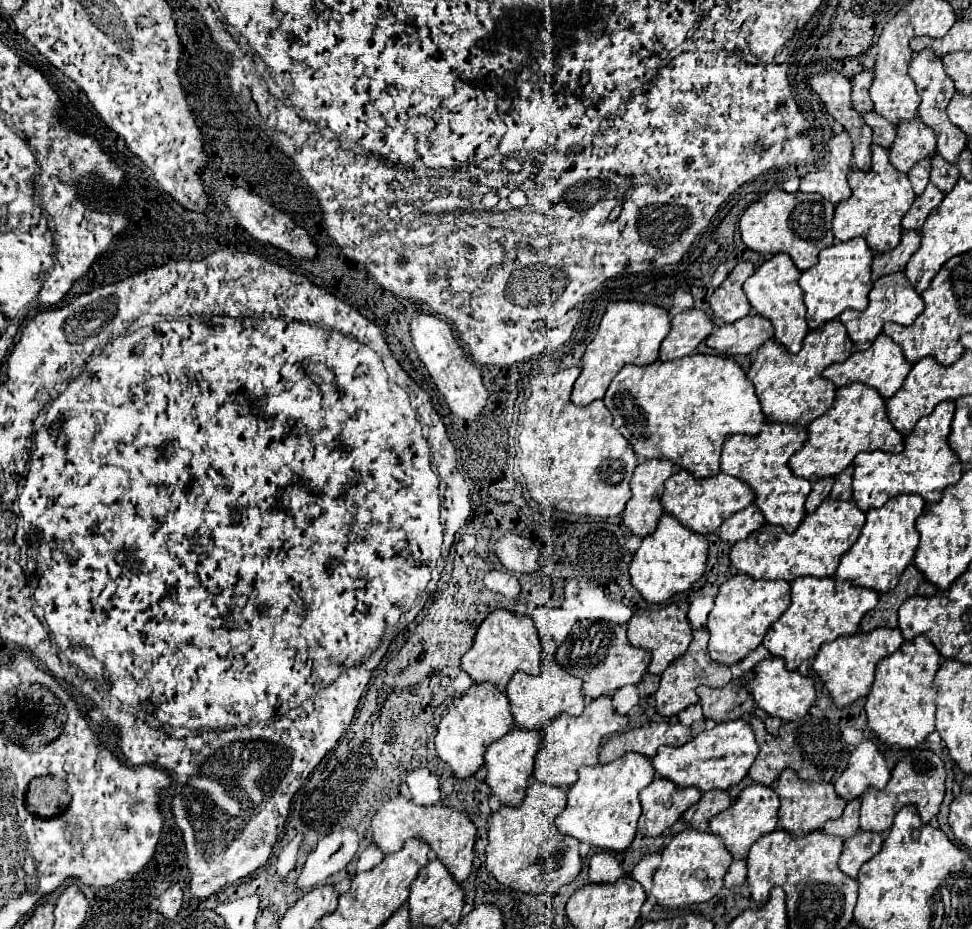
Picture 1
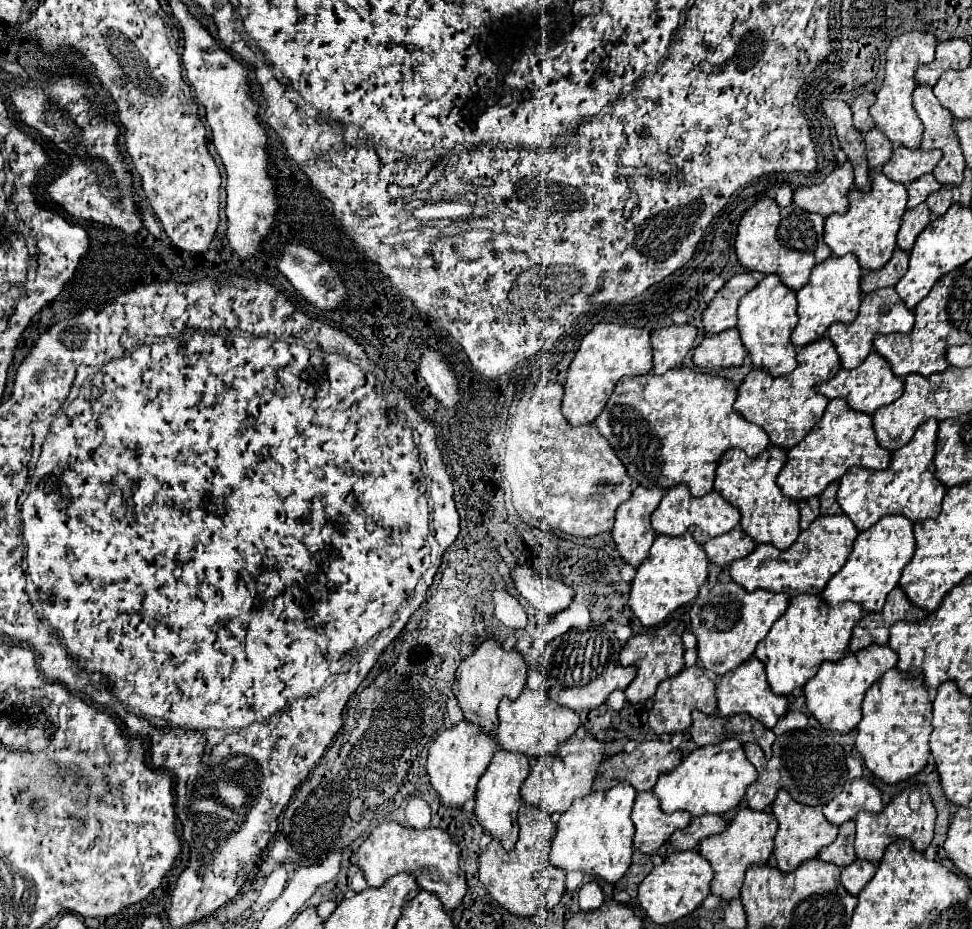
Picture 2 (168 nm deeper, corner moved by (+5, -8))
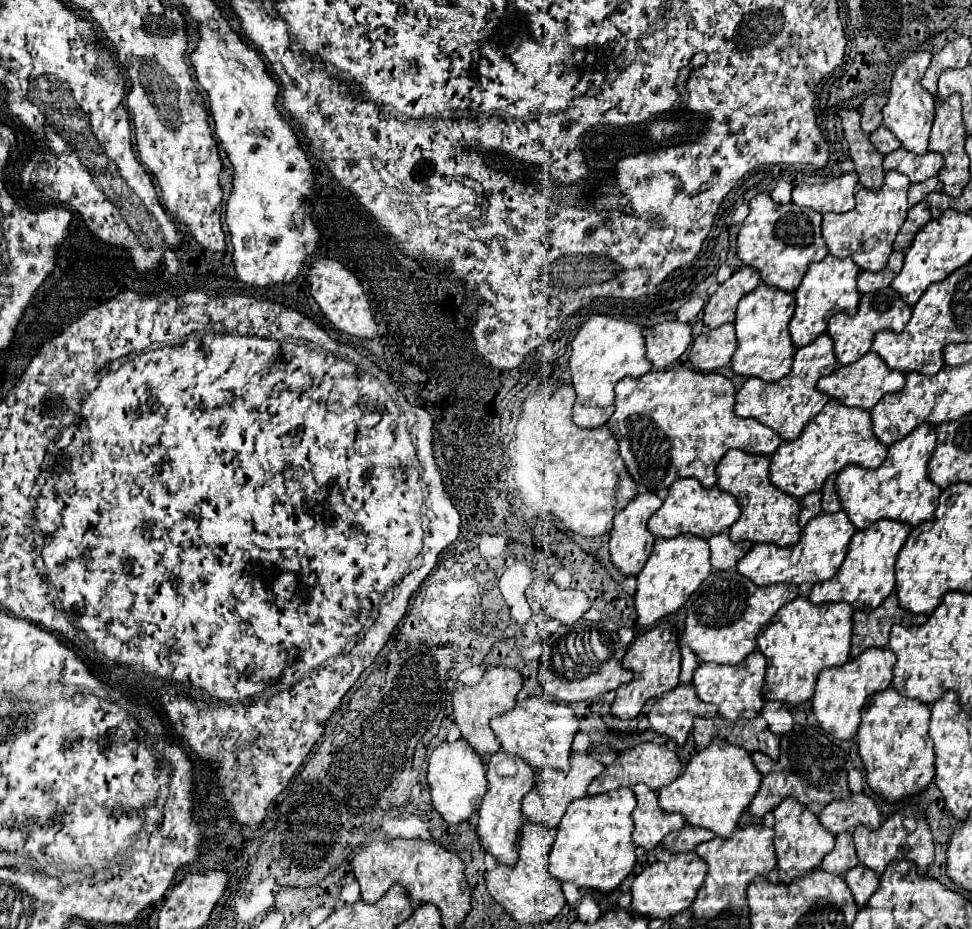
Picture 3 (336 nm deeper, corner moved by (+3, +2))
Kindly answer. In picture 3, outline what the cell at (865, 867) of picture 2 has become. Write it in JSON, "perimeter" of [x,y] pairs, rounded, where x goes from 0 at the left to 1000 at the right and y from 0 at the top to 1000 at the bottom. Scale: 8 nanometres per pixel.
{"perimeter":[[[880,933],[869,942],[869,950],[876,957],[876,963],[882,972],[882,976],[892,974],[894,966],[900,961],[900,957],[904,955],[904,944],[896,938],[896,935],[888,935],[888,933]]]}

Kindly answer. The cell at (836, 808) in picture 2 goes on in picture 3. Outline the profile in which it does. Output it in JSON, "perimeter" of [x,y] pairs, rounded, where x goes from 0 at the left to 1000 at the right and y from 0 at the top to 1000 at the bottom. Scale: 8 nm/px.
{"perimeter":[[[884,854],[884,856],[873,856],[867,862],[853,864],[843,877],[843,884],[845,888],[849,888],[853,897],[863,899],[867,895],[878,895],[882,888],[904,892],[906,875],[898,860],[894,860],[890,854]]]}

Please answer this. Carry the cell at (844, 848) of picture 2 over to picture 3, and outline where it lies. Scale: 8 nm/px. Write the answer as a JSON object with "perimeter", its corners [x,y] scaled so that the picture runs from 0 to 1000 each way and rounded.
{"perimeter":[[[863,897],[863,899],[861,899],[859,914],[847,925],[845,935],[851,938],[851,940],[869,942],[873,935],[878,935],[878,933],[882,933],[882,931],[884,931],[884,927],[882,927],[882,922],[880,922],[876,897]]]}

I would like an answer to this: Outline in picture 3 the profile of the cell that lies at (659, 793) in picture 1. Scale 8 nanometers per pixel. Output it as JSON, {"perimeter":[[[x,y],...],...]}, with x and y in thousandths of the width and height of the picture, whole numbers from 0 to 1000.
{"perimeter":[[[653,845],[651,854],[655,858],[655,869],[651,871],[653,895],[651,907],[662,914],[672,914],[680,907],[684,899],[697,895],[705,888],[703,877],[699,875],[682,875],[676,867],[674,854],[666,845]]]}

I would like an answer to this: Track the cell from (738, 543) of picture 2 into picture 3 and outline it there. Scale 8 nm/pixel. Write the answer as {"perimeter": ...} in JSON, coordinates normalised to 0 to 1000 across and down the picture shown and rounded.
{"perimeter":[[[740,574],[729,580],[729,587],[731,587],[734,615],[750,615],[750,612],[756,612],[760,602],[769,597],[769,593],[773,591],[775,584],[773,582],[754,584],[748,574]]]}

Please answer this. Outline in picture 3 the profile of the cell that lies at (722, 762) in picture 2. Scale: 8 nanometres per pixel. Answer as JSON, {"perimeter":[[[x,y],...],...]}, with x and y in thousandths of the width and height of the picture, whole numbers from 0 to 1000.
{"perimeter":[[[736,795],[727,806],[719,808],[709,819],[697,841],[678,849],[678,869],[686,875],[701,875],[713,890],[723,890],[742,903],[750,903],[758,892],[764,873],[775,862],[781,843],[783,832],[779,832],[773,813],[744,795]]]}

